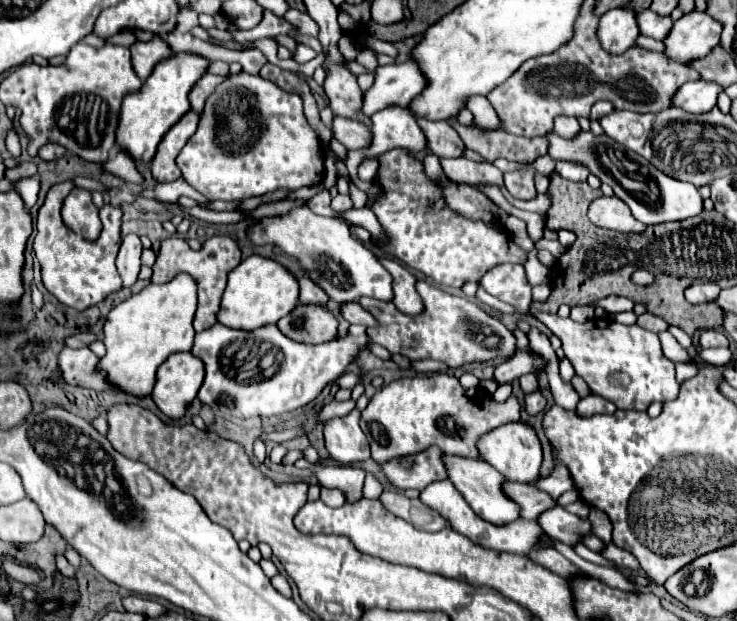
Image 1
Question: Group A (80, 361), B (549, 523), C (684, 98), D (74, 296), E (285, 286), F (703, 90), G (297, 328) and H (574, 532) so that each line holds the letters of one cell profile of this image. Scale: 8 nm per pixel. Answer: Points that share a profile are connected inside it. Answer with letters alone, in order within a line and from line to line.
A
B H
C F
D
E
G

